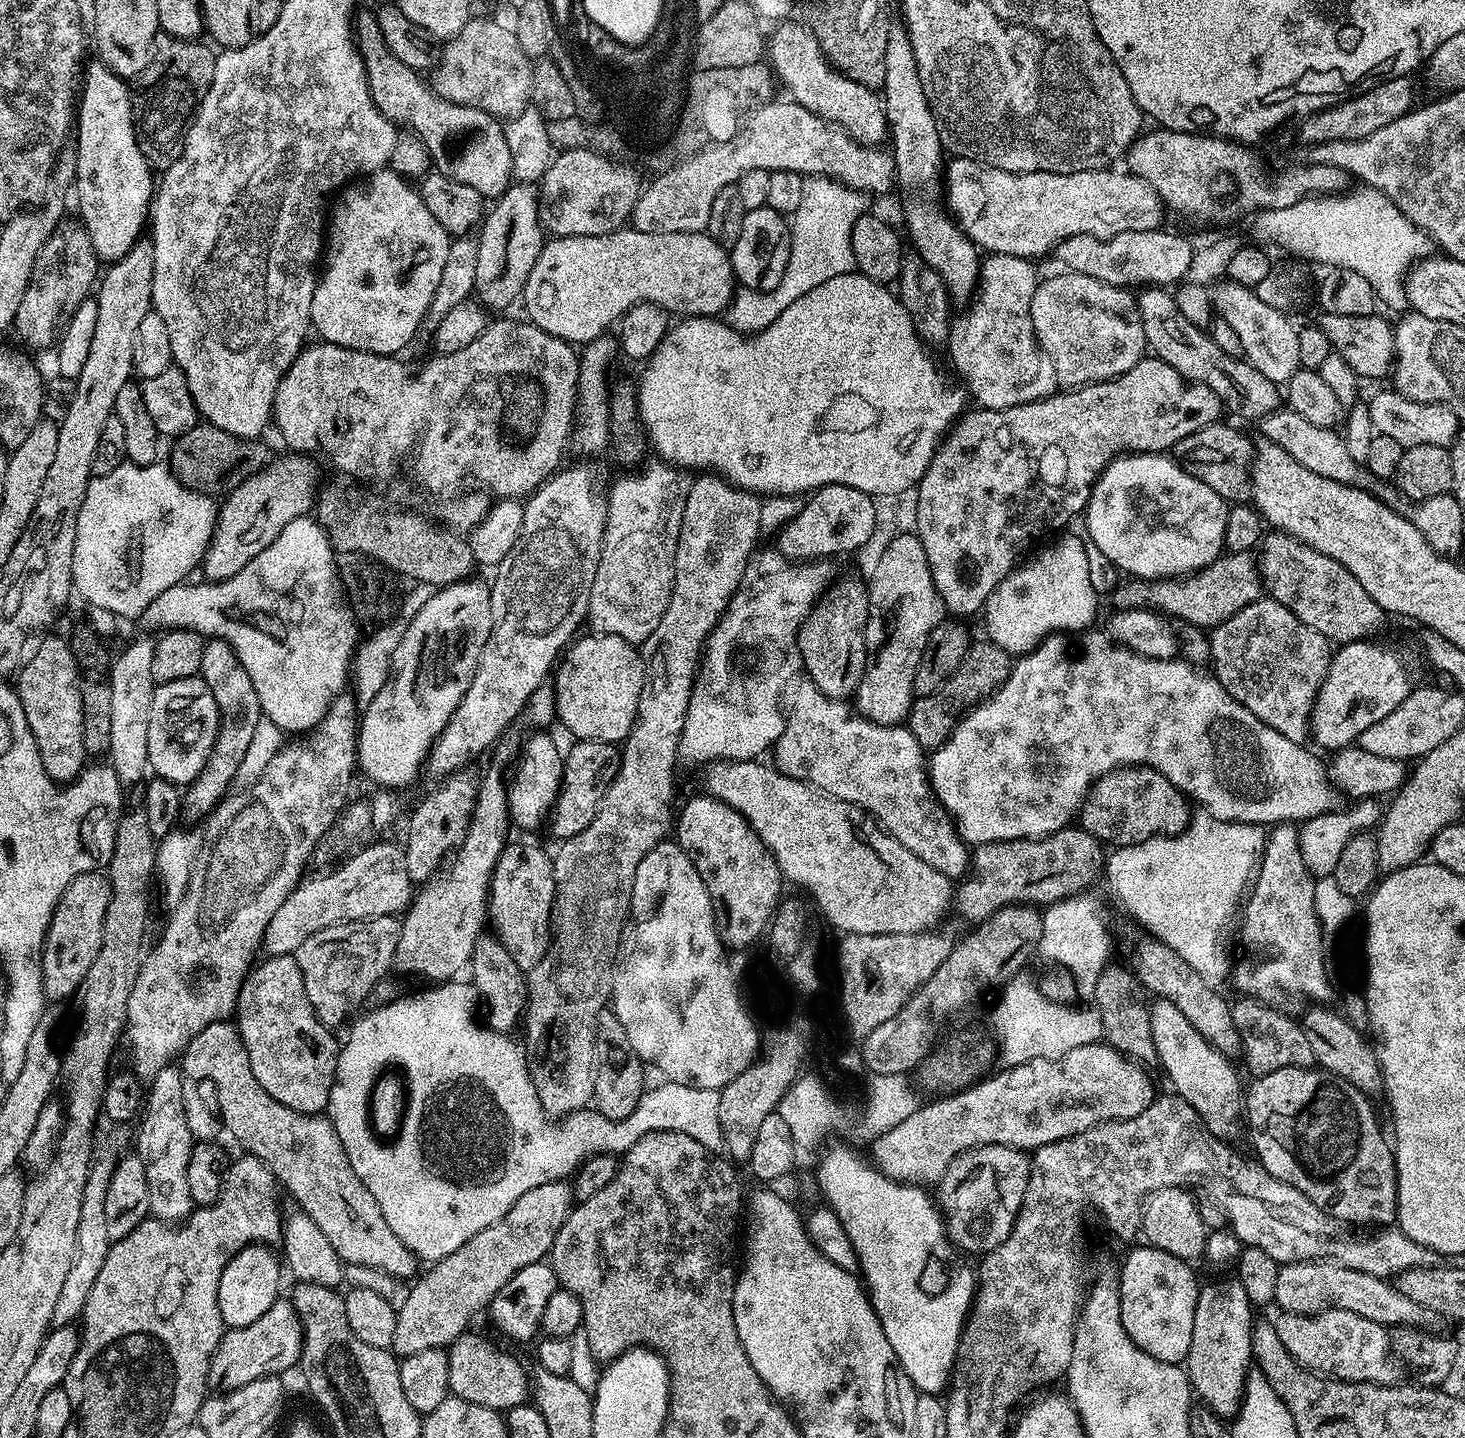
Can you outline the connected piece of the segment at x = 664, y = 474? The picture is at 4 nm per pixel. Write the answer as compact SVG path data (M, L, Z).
M659 458L649 459L637 472L637 476L614 481L612 493L606 496L608 524L594 586L590 586L587 623L592 624L593 633L617 636L639 646L662 622L670 602L682 510L686 510L693 477L685 469Z

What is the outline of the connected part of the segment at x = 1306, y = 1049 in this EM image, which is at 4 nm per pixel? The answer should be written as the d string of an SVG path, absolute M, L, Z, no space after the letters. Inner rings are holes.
M1240 998L1232 1004L1232 1021L1240 1035L1242 1061L1256 1076L1283 1068L1310 1068L1316 1064L1310 1038L1299 1023L1255 998Z

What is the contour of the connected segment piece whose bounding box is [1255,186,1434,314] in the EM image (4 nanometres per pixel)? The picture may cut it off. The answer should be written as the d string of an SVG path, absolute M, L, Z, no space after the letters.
M1367 186L1353 187L1343 194L1307 196L1294 206L1261 211L1255 220L1256 232L1262 239L1273 240L1278 247L1301 256L1296 257L1301 261L1313 260L1328 268L1345 268L1362 274L1362 278L1366 278L1366 282L1370 282L1375 290L1377 301L1383 307L1385 304L1386 307L1393 308L1396 314L1403 313L1408 308L1408 295L1404 289L1408 269L1417 262L1428 259L1434 252L1432 239L1425 232L1413 226L1410 218L1406 218L1406 214L1402 214L1402 210L1398 210L1398 206L1394 206L1394 202L1390 202L1384 192Z

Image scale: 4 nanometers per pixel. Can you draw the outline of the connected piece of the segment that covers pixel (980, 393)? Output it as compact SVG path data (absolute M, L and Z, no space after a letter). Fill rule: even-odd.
M1001 252L985 255L980 265L980 279L976 281L976 290L970 300L972 305L951 321L946 350L956 367L955 375L962 381L967 395L977 400L975 403L979 407L1006 410L1010 406L1022 406L1055 396L1058 391L1054 362L1050 362L1040 348L1030 318L1030 302L1038 283L1036 268L1032 264L1035 263L1023 256L1007 256Z

